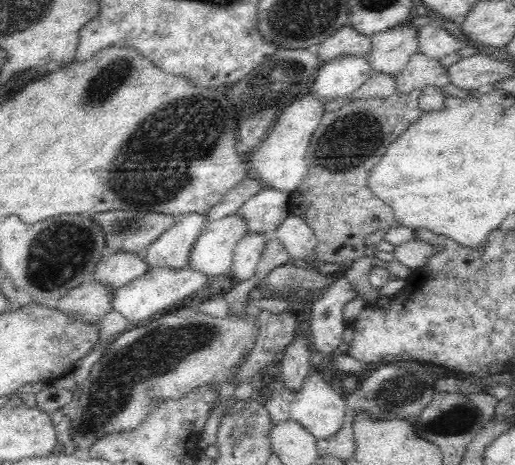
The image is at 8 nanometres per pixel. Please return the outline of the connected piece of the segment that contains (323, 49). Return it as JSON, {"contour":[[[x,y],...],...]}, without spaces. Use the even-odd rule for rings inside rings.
{"contour":[[[347,24],[319,44],[317,56],[321,62],[326,62],[337,56],[367,56],[370,49],[371,36],[359,33]]]}

